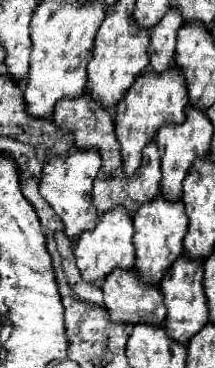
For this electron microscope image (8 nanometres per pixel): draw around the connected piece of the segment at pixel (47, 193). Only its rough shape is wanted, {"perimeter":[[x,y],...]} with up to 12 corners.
{"perimeter":[[95,147],[43,167],[39,193],[77,239],[95,227]]}

